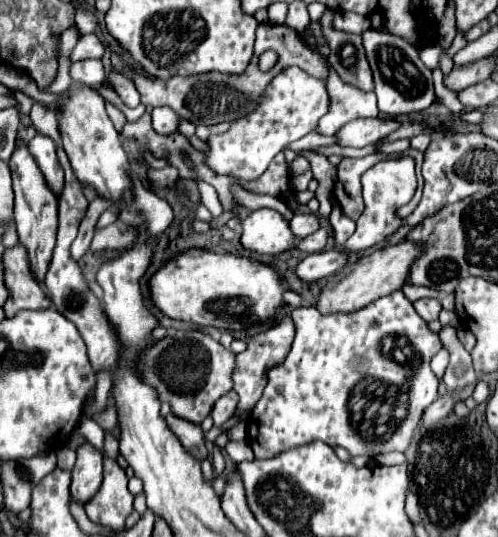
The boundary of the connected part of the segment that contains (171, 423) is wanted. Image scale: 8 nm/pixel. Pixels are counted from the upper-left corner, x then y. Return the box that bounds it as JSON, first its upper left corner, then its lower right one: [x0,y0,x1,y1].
[165,415,207,463]

